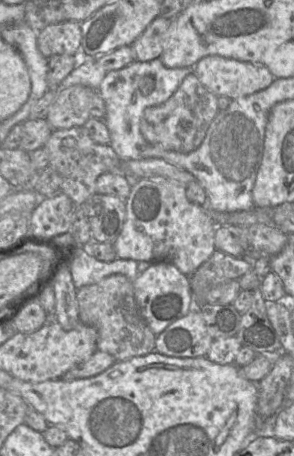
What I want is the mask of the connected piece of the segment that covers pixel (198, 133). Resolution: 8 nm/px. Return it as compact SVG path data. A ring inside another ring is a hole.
M190 73L168 101L144 110L140 131L152 145L179 153L190 153L201 145L211 122L219 112L217 102L218 96L210 92L194 73Z

